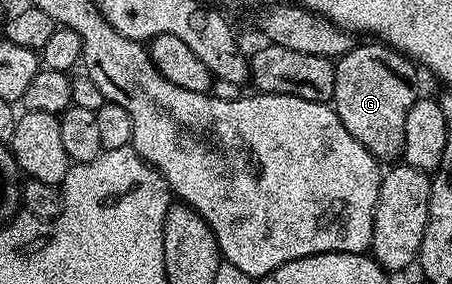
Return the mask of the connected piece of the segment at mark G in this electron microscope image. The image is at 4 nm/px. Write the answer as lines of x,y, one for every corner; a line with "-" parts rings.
355,45
334,62
336,88
332,105
344,128
364,144
371,156
379,163
390,164
402,158
404,120
408,120
408,112
416,101
409,82
411,63
385,45
370,45
374,46

